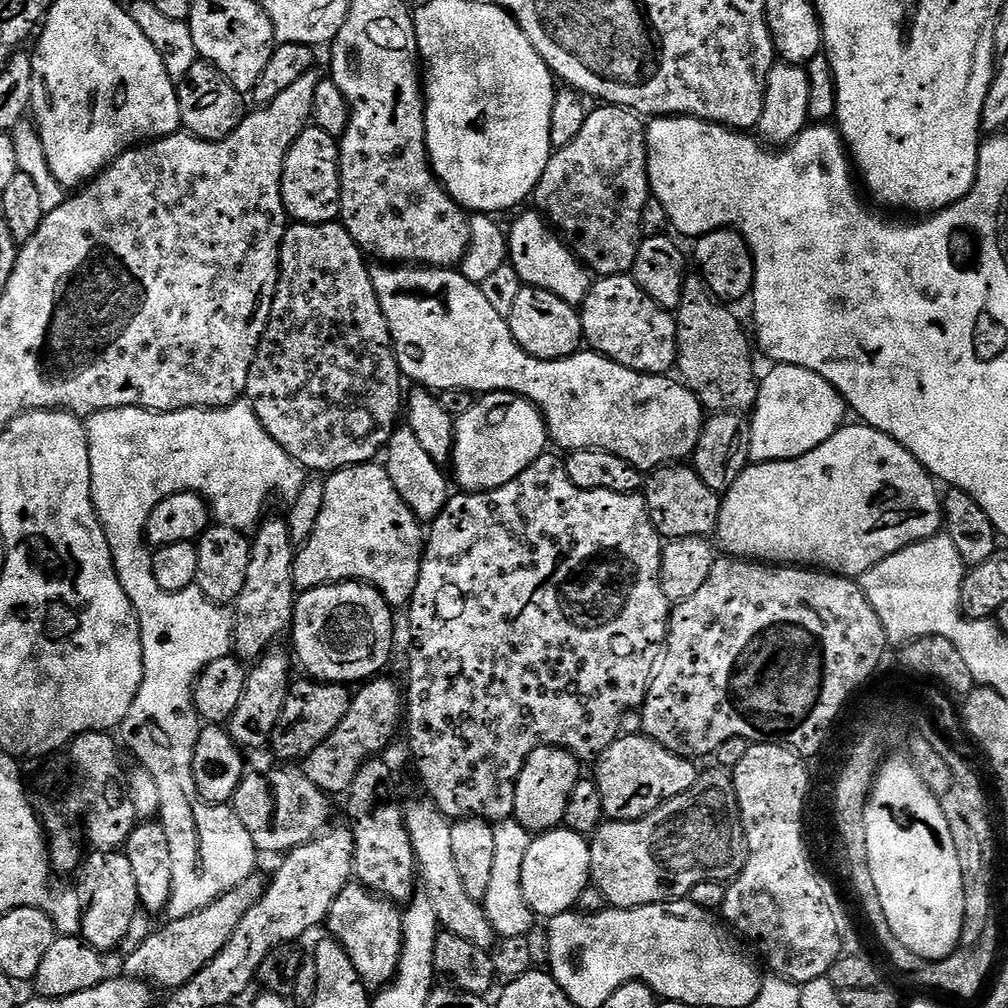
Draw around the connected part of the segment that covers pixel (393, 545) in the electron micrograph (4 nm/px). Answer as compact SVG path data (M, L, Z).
M369 462L355 464L352 468L341 468L324 480L324 489L326 498L322 502L318 526L314 526L314 534L299 547L296 554L294 582L297 589L305 592L323 584L359 582L377 588L384 595L384 601L393 609L403 609L411 604L412 595L418 586L420 564L424 561L426 532L421 519L399 496L385 465L380 462Z

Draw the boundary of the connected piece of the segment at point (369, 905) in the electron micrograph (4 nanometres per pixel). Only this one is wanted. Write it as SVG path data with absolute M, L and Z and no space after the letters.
M359 882L349 883L344 893L337 898L326 921L331 939L337 940L346 950L354 970L369 990L387 988L400 965L404 945L404 918L401 909L391 900L369 892Z

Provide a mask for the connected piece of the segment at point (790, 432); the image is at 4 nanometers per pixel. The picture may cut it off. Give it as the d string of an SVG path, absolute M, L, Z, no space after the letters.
M776 364L768 373L763 373L759 381L760 389L756 406L750 413L750 446L748 447L748 459L753 464L769 464L775 460L793 460L826 442L839 428L846 423L846 405L844 398L826 378L806 370L802 366L793 364Z

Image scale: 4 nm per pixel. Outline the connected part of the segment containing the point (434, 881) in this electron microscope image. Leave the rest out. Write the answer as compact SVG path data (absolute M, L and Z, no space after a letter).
M431 798L423 799L412 800L409 804L407 801L404 808L404 825L414 846L423 895L428 896L430 902L434 902L434 914L438 914L438 922L443 931L464 938L474 946L491 949L494 933L484 913L484 905L466 894L466 886L462 886L458 865L454 862L454 849L450 838L453 821L442 814L442 810Z

